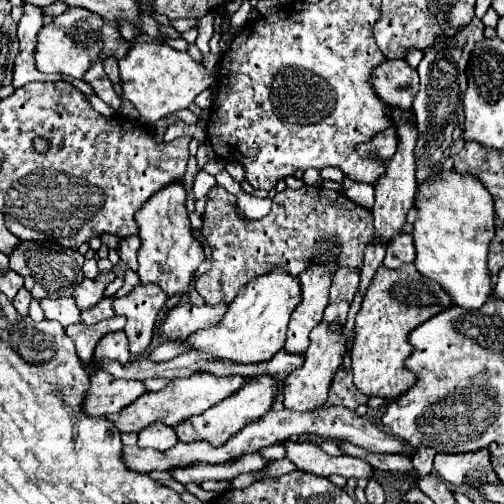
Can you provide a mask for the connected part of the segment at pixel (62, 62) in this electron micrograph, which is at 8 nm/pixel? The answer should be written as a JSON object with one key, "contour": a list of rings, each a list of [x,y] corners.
{"contour":[[[68,8],[64,14],[56,16],[48,26],[42,26],[38,32],[38,46],[36,46],[36,68],[42,72],[60,72],[66,76],[82,78],[84,72],[92,66],[102,50],[102,18],[96,12],[84,8]]]}

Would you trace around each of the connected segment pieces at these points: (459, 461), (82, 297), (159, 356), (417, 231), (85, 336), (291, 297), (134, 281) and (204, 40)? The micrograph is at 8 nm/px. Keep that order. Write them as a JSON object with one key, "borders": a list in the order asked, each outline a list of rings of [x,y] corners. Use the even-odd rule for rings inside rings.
{"borders":[[[[486,448],[466,454],[436,454],[434,472],[454,486],[460,486],[466,481],[476,484],[500,482],[490,466],[490,452]]],[[[100,272],[98,278],[94,280],[88,280],[84,278],[76,290],[74,290],[74,300],[78,304],[80,310],[86,310],[86,308],[92,308],[94,304],[98,304],[102,298],[104,298],[104,288],[114,280],[114,274],[112,272]]],[[[169,340],[151,351],[148,358],[153,362],[162,362],[168,361],[185,352],[188,352],[186,340]]],[[[454,168],[424,180],[414,198],[418,212],[414,222],[414,266],[420,274],[436,280],[462,308],[480,308],[490,294],[490,274],[486,268],[488,246],[494,238],[494,202],[490,192],[472,178]]],[[[124,316],[108,318],[104,322],[98,322],[96,326],[84,326],[82,322],[78,322],[78,324],[68,326],[66,328],[66,334],[74,340],[76,352],[80,356],[80,360],[84,364],[88,364],[92,360],[92,356],[94,356],[94,348],[100,342],[100,338],[106,336],[106,334],[110,334],[110,332],[124,330],[124,324],[126,324],[126,318]]],[[[274,266],[268,274],[254,278],[240,290],[240,294],[232,300],[228,312],[224,314],[222,322],[198,330],[188,338],[192,348],[204,350],[212,356],[226,358],[232,362],[242,364],[258,364],[270,360],[278,350],[284,348],[286,342],[286,328],[290,314],[302,302],[300,294],[300,280],[292,278],[288,270],[282,266]]],[[[126,270],[126,274],[124,274],[124,286],[118,290],[116,296],[124,296],[124,294],[128,294],[128,290],[132,290],[132,288],[138,286],[138,284],[140,284],[138,274],[136,274],[134,270]]],[[[209,12],[204,17],[199,19],[196,25],[198,29],[198,36],[195,44],[198,46],[203,55],[210,52],[209,41],[214,34],[214,14],[214,12]]]]}

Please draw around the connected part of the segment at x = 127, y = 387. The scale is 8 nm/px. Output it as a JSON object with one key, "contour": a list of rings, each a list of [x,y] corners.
{"contour":[[[94,370],[88,394],[84,394],[84,414],[106,416],[120,412],[144,392],[146,388],[138,380],[118,380],[104,370]]]}

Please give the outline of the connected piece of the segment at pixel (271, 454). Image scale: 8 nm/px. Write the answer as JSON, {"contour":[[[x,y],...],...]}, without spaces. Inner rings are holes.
{"contour":[[[275,444],[259,451],[262,456],[269,460],[280,460],[286,457],[286,450],[282,444]]]}

